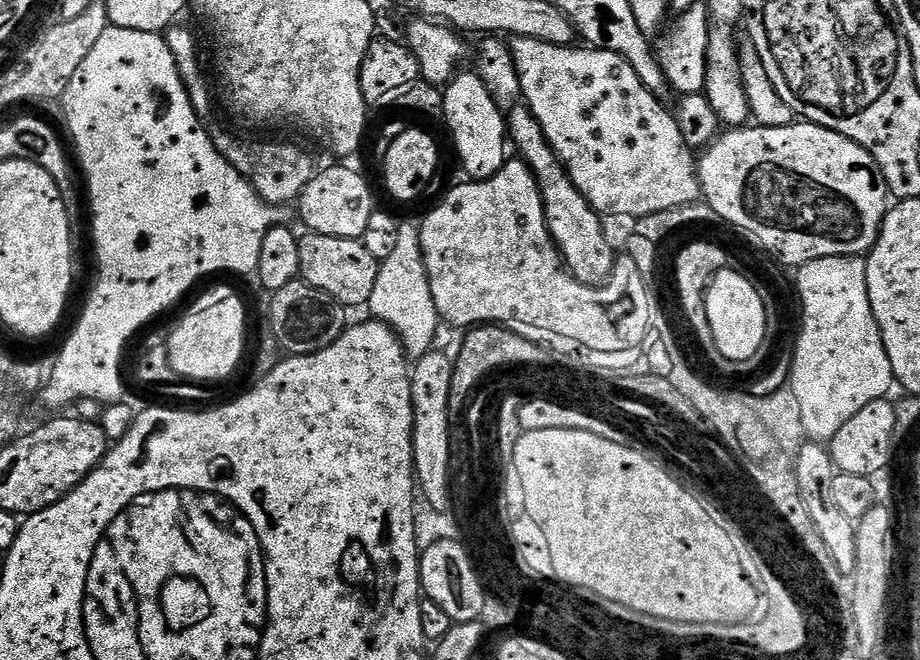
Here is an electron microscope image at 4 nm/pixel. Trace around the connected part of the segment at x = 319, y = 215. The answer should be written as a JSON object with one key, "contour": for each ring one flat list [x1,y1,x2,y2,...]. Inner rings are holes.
{"contour":[[324,168,313,175,312,180,302,190,298,201,300,216,304,219,305,229,308,232,326,234,330,238,350,238,351,240,363,240,366,234,366,226,370,223,370,214,374,211,372,204,372,188,364,181,360,172,352,168]]}

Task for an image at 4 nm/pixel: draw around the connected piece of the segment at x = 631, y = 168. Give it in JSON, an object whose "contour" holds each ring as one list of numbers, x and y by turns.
{"contour":[[521,36,511,41,510,47,514,66,518,70,523,103,542,126,550,146,564,163,564,169,576,189,597,213,605,217,639,218,686,207,701,199,698,160,693,149,686,146,675,115,669,109,667,112,657,96,642,86,630,62,622,59,617,52,599,50,593,51,592,60,588,60,587,47,563,48]]}

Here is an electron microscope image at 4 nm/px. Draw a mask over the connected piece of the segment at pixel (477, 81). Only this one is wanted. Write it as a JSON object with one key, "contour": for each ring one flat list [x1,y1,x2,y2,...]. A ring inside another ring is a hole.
{"contour":[[475,71,457,73,443,91,444,124,451,134,460,162,473,180,489,180,508,160,507,121,501,105]]}

